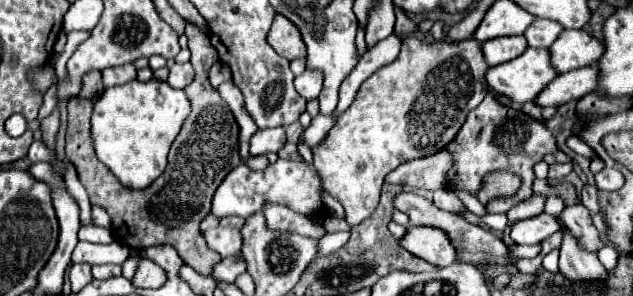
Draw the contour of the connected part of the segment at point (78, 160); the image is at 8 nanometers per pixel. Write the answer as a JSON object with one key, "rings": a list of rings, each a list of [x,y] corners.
{"rings":[[[185,21],[185,35],[189,37],[191,65],[195,67],[195,81],[185,87],[191,101],[191,115],[187,117],[181,133],[171,145],[169,163],[161,177],[157,177],[147,189],[127,189],[117,177],[97,159],[91,139],[91,99],[69,99],[67,103],[67,133],[65,151],[71,163],[77,167],[79,181],[87,189],[91,205],[103,207],[111,217],[113,239],[129,249],[145,251],[155,245],[171,245],[181,255],[183,263],[193,267],[205,277],[211,277],[213,267],[221,261],[221,255],[207,249],[205,239],[199,231],[201,221],[211,213],[211,199],[225,175],[237,163],[243,163],[239,155],[239,125],[221,99],[221,95],[209,83],[209,67],[219,61],[217,51],[209,43],[207,33],[195,23]]]}

